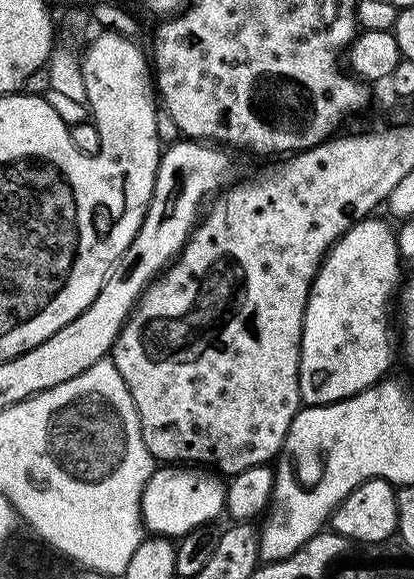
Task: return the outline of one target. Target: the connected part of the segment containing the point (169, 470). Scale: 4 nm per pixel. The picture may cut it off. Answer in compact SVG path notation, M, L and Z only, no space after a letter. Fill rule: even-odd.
M169 463L154 468L141 496L141 520L144 528L159 537L180 539L195 527L216 522L216 517L225 513L225 486L226 482L216 472L205 467Z

